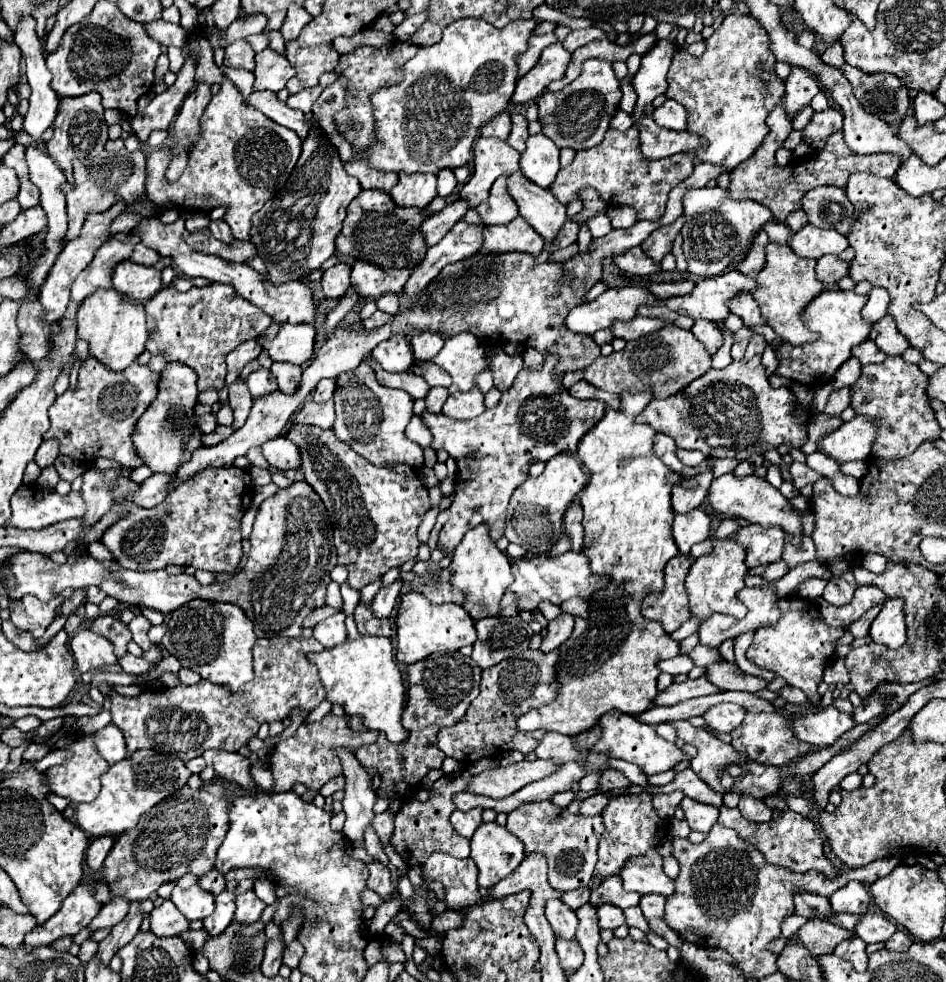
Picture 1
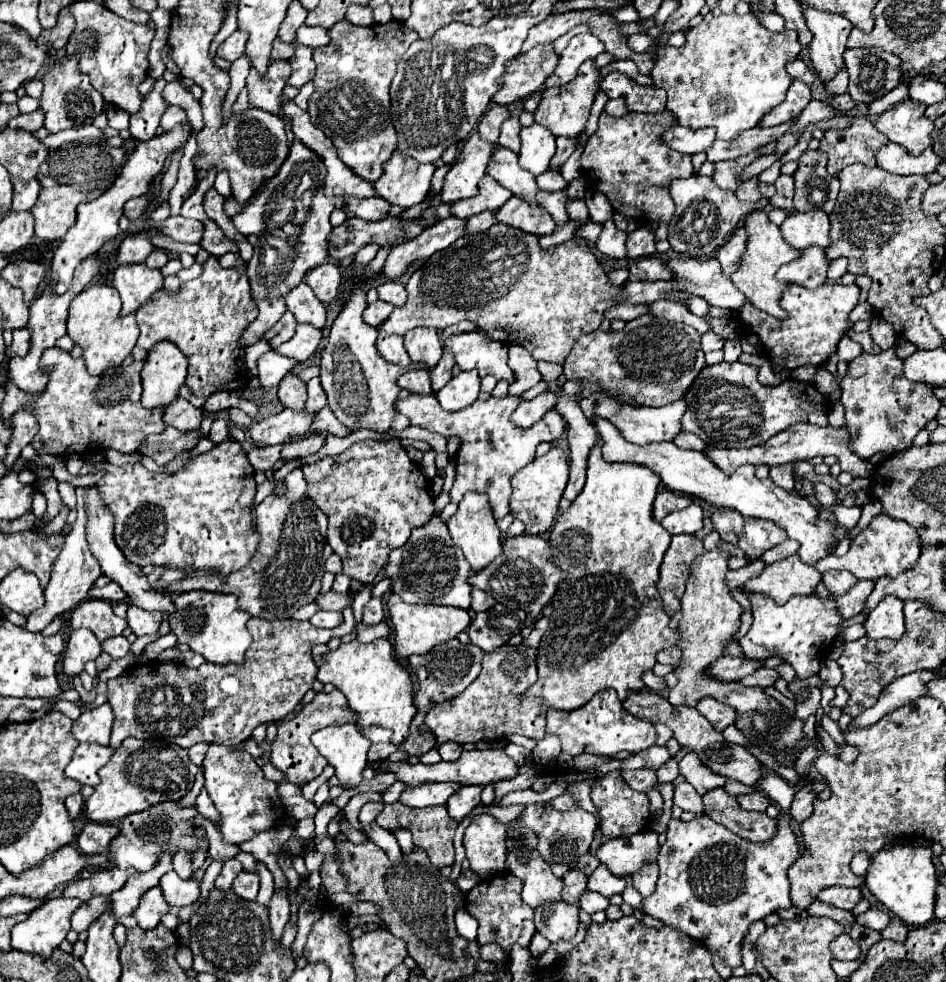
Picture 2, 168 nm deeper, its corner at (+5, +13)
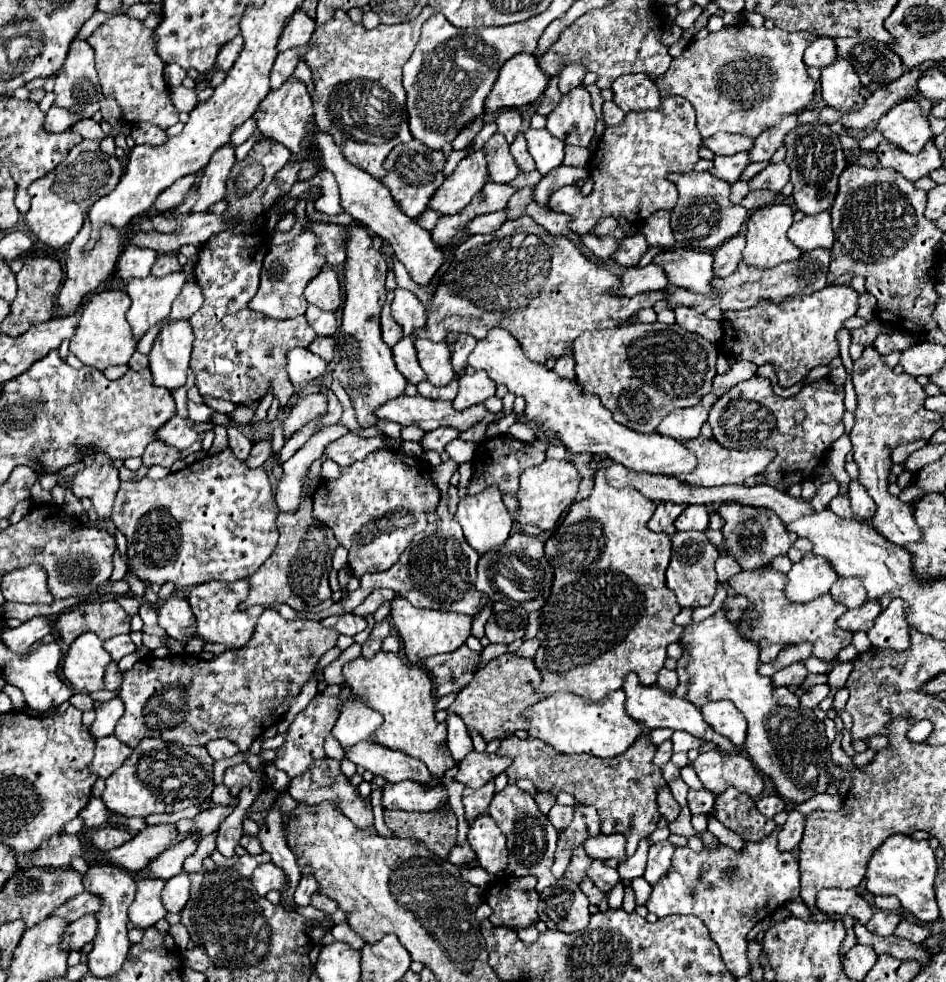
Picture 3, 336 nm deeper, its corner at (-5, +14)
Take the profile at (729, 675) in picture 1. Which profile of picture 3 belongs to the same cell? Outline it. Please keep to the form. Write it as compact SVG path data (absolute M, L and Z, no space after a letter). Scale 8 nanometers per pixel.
M792 663L792 665L784 667L784 669L780 669L778 673L774 673L772 683L774 683L774 687L782 687L782 685L786 685L786 687L790 687L790 685L800 685L800 683L804 681L806 673L808 673L808 671L806 671L806 667L804 667L802 663Z

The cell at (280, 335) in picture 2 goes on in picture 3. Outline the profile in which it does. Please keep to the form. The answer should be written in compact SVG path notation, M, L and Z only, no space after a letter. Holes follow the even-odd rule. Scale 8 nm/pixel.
M258 141L248 157L232 167L226 193L226 201L230 207L226 213L242 215L242 221L240 225L236 225L236 229L226 229L224 233L210 237L208 245L198 251L200 259L194 273L196 283L204 293L204 303L190 317L190 325L196 335L190 367L196 373L196 387L204 397L226 399L236 405L252 405L266 395L268 385L272 383L274 397L280 399L280 405L286 405L294 395L294 387L288 381L284 357L288 349L308 347L308 343L316 337L304 315L288 320L274 320L266 319L262 317L262 313L248 309L248 301L258 291L262 259L268 251L266 243L270 243L270 235L264 227L266 213L260 213L260 197L288 159L290 151L284 145L264 145L264 141ZM252 163L262 163L266 175L254 191L238 195L236 177Z

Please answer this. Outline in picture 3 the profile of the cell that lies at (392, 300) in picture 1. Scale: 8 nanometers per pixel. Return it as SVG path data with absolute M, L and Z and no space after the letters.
M396 287L394 301L392 301L392 315L396 315L396 321L402 325L404 335L410 335L412 329L424 327L426 313L420 299L402 287Z

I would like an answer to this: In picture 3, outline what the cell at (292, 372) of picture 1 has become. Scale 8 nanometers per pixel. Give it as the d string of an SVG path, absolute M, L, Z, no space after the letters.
M312 393L312 395L306 395L302 399L298 399L298 403L290 409L290 415L284 419L284 435L286 439L298 431L304 423L320 417L326 409L326 397L322 393Z

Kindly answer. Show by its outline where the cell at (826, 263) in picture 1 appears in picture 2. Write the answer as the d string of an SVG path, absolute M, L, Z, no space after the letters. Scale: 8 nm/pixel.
M812 246L802 250L800 258L796 258L794 262L782 266L778 270L778 278L782 278L782 282L798 284L804 288L816 288L826 282L826 270L828 262L824 248Z

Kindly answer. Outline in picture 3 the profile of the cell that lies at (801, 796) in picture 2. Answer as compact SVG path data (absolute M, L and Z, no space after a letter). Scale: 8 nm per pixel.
M790 811L788 813L788 821L784 823L780 835L778 835L778 845L780 849L784 851L792 851L800 839L802 839L802 833L804 833L804 821L806 821L806 815L800 813L800 811Z

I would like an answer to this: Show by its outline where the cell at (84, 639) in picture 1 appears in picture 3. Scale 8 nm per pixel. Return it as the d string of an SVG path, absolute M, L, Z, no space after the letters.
M82 633L68 649L64 657L64 677L80 691L94 693L104 689L104 669L112 661L110 653L102 647L96 633Z

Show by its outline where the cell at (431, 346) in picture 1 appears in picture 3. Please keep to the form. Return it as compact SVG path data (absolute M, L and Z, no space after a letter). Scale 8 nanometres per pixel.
M416 339L414 347L418 353L418 361L432 385L440 387L446 385L446 381L454 379L454 371L450 365L450 349L444 341L434 343L428 339Z

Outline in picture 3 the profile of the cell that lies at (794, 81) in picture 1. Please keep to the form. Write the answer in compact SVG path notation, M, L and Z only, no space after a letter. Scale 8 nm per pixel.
M796 111L796 113L790 113L790 115L784 115L778 119L776 125L768 127L766 131L762 131L756 139L754 139L754 147L750 151L750 157L752 161L764 161L764 159L770 159L776 149L782 145L784 137L788 131L792 131L798 123L798 115L802 111Z

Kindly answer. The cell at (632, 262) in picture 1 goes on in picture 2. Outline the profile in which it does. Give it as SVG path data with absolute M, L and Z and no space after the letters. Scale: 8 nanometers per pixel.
M608 220L596 240L596 248L610 258L626 258L626 232L618 230L612 220Z

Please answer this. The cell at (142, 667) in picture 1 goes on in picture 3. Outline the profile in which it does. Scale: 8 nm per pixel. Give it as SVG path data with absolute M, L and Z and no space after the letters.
M116 635L116 637L112 637L112 639L108 639L104 643L104 649L112 655L114 661L120 661L122 657L134 653L136 651L136 645L132 643L130 635Z

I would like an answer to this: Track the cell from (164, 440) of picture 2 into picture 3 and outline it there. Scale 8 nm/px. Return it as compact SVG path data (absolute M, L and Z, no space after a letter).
M154 439L154 441L146 447L142 459L144 459L144 465L172 467L178 459L182 459L182 453L180 453L178 449L174 449L172 445L168 445L168 443L160 441L160 439Z

